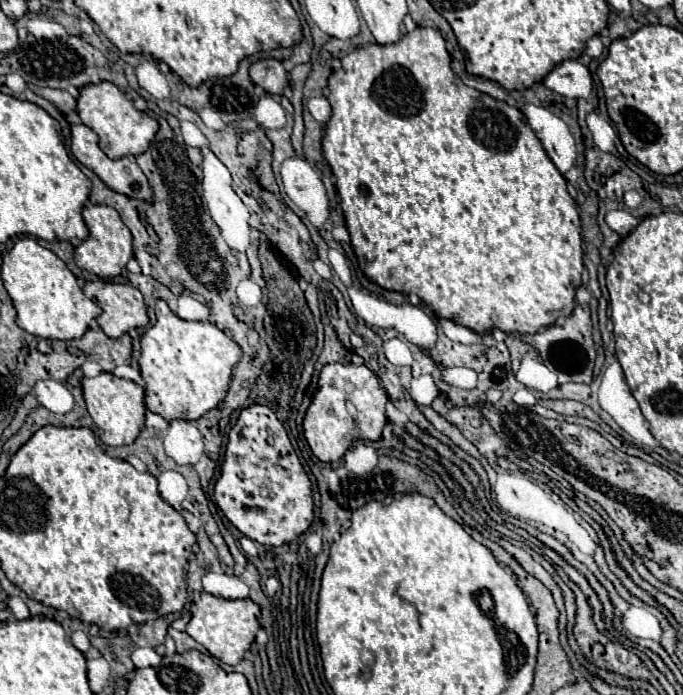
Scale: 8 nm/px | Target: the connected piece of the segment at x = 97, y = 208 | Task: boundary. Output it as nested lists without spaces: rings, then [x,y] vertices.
[[[87,204],[83,208],[83,220],[89,228],[89,238],[74,250],[75,264],[99,278],[115,278],[123,272],[129,258],[133,258],[133,238],[129,228],[121,222],[115,208],[105,204]]]

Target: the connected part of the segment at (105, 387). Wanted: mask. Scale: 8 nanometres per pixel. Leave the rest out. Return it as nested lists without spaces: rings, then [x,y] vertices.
[[[101,372],[95,378],[83,378],[83,392],[87,410],[99,430],[99,438],[105,446],[121,446],[133,444],[145,424],[145,390],[131,382],[117,378],[109,372]]]

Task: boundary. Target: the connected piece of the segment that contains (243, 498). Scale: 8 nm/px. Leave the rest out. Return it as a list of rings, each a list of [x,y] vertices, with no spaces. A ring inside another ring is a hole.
[[[253,404],[231,428],[215,498],[229,522],[263,546],[289,544],[311,526],[315,518],[311,480],[271,408]]]

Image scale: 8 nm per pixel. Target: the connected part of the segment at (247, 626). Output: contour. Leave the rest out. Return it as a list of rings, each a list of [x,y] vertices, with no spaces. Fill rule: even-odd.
[[[207,592],[199,594],[199,600],[195,604],[193,618],[187,624],[187,634],[193,636],[199,644],[203,644],[211,656],[217,660],[237,666],[243,660],[243,654],[249,650],[249,646],[255,642],[255,632],[259,628],[259,606],[245,598],[245,600],[225,600],[225,598],[215,598]]]

